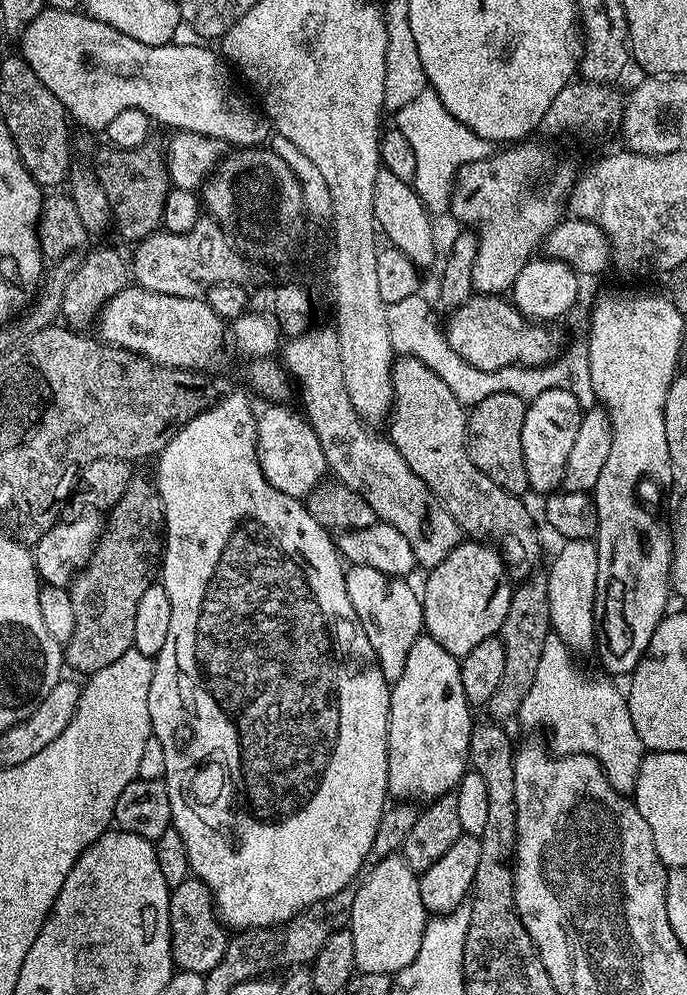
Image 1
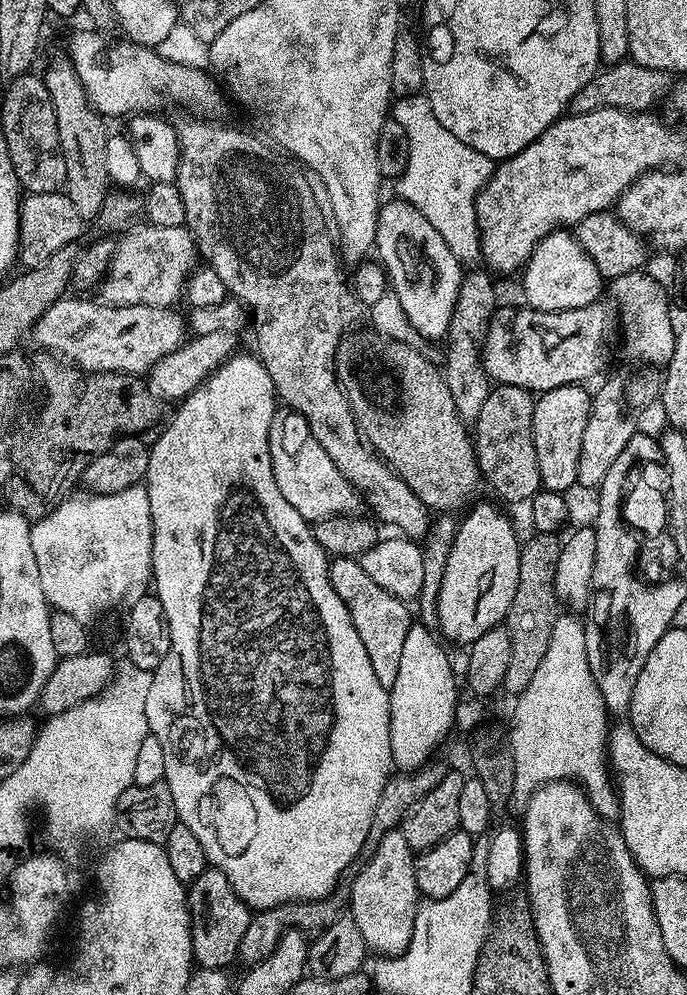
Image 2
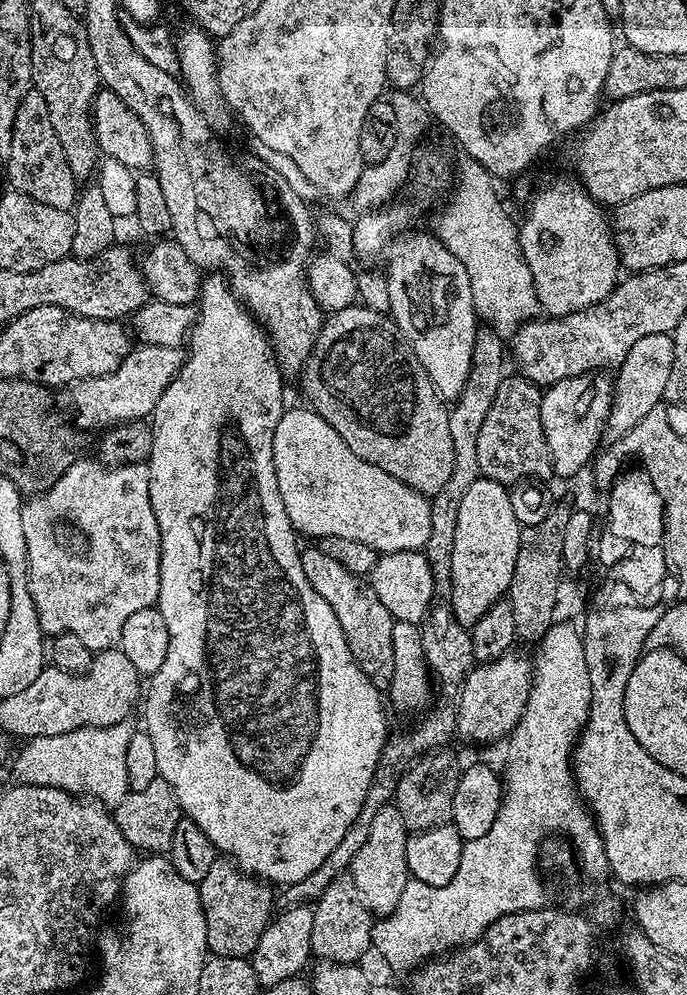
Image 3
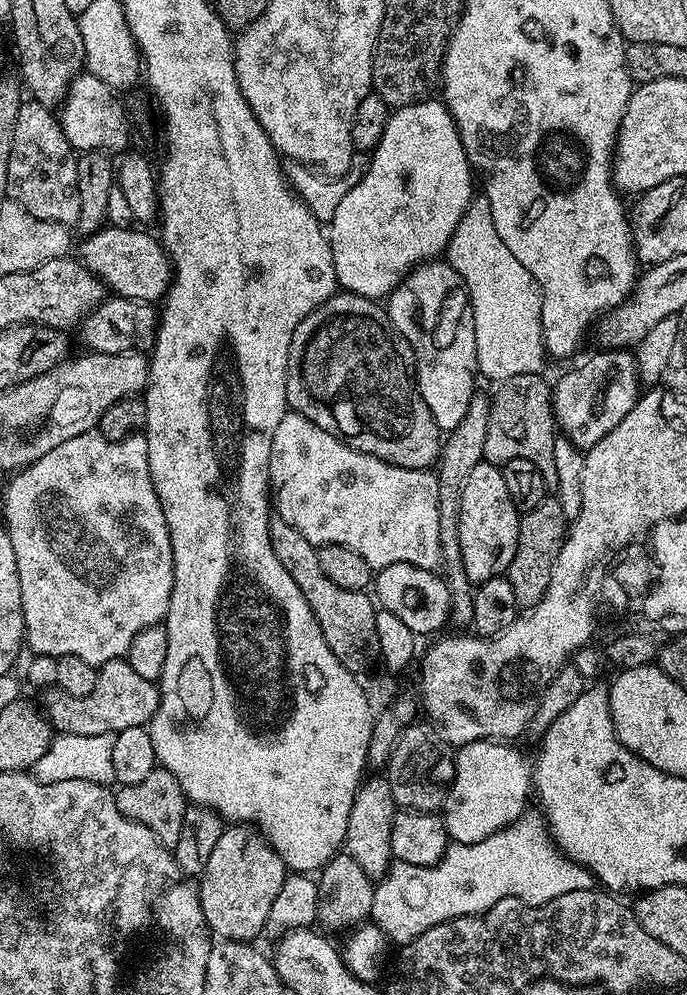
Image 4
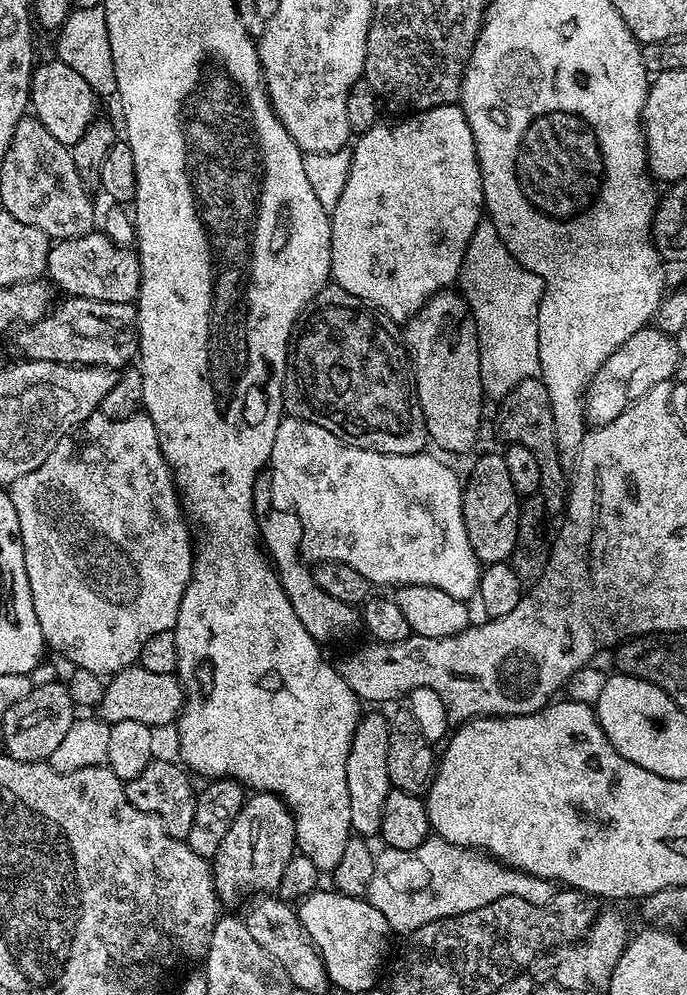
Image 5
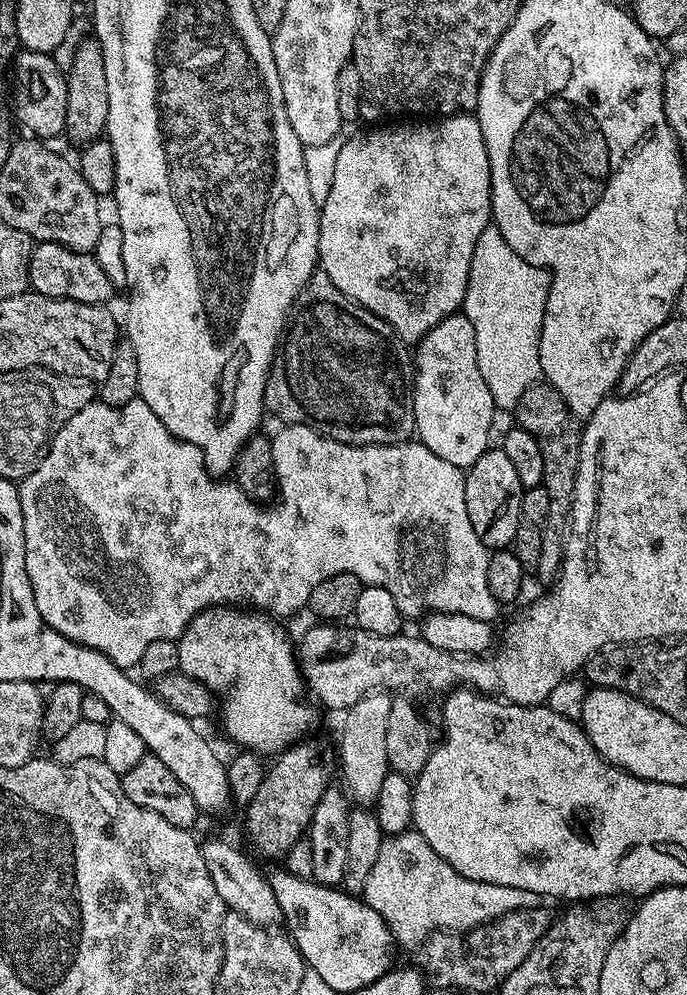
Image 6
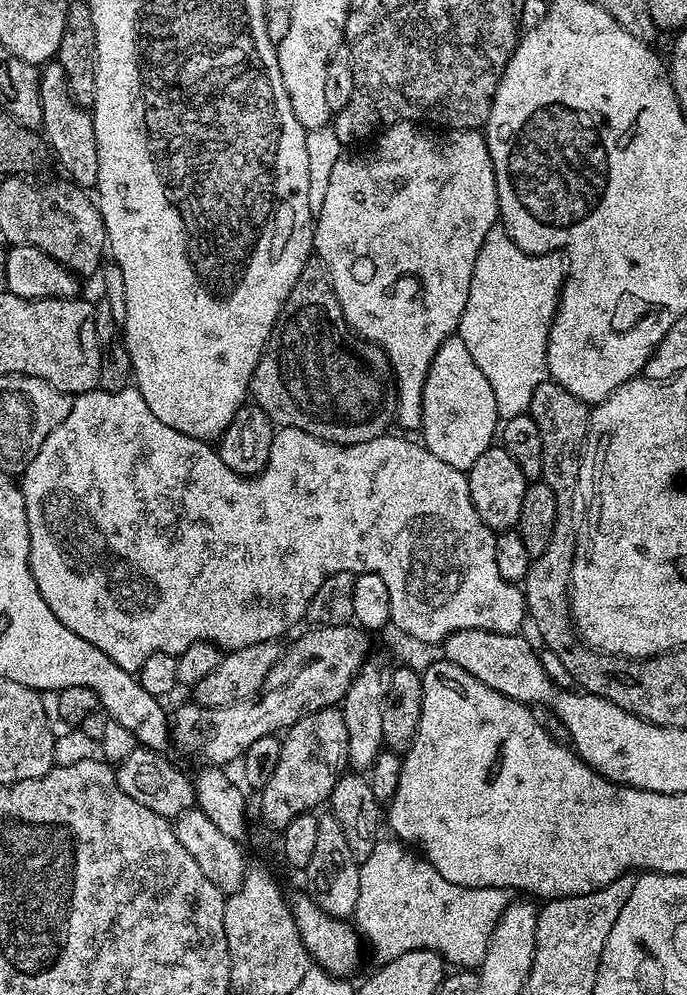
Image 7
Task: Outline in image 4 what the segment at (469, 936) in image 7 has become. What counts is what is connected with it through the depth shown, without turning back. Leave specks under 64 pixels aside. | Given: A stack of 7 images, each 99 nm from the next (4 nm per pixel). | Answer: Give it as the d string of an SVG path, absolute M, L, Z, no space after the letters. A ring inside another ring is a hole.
M509 826L490 838L473 844L449 843L444 855L433 864L411 864L396 860L375 881L371 923L384 931L389 941L403 946L418 934L447 920L477 916L490 910L502 898L514 898L524 904L545 904L570 890L593 887L591 872L572 862L559 864L540 845L536 828Z

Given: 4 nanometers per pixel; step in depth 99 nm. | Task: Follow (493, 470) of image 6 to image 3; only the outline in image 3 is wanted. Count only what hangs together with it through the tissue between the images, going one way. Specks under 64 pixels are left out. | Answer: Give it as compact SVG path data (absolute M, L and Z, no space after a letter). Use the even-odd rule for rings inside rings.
M479 479L466 491L458 509L458 524L451 553L451 578L453 580L453 610L458 622L465 626L478 623L490 610L490 606L505 599L510 582L514 578L514 562L518 562L518 542L521 525L514 518L514 506L510 506L510 491L493 480Z

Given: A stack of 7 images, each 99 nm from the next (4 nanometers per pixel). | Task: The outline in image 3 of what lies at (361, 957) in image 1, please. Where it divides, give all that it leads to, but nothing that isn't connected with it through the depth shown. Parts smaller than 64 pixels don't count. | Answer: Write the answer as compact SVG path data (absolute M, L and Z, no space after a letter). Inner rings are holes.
M395 803L384 805L367 821L368 837L352 860L350 873L355 886L373 917L389 916L398 906L398 898L402 898L402 890L406 890L406 882L410 879L406 866L406 842L410 835L407 826L402 822L402 814Z

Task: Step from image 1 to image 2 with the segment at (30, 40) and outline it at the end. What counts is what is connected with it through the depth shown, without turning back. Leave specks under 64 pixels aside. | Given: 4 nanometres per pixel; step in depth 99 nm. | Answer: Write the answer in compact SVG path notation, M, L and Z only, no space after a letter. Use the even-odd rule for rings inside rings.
M87 31L76 32L69 38L66 55L74 66L90 102L100 111L101 116L111 118L148 114L159 109L156 107L163 100L169 100L172 104L189 104L190 107L197 108L192 110L200 114L212 114L219 106L221 89L207 71L194 70L186 65L164 60L156 50L134 44L127 38L111 40L104 36L108 34L103 31Z

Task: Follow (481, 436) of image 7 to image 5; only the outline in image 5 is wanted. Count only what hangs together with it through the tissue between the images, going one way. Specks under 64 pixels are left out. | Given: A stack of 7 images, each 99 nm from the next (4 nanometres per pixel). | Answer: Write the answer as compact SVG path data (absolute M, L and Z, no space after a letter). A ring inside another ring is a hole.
M445 290L435 296L431 296L421 308L414 313L409 320L403 325L402 339L410 353L410 363L414 369L414 395L416 401L420 404L420 409L424 415L424 424L428 427L428 434L433 445L437 444L441 448L439 451L444 452L464 452L467 448L472 448L476 444L476 435L480 432L480 419L484 416L484 403L486 397L484 387L480 381L480 337L476 335L476 323L472 321L472 311L468 301L463 295L456 290Z

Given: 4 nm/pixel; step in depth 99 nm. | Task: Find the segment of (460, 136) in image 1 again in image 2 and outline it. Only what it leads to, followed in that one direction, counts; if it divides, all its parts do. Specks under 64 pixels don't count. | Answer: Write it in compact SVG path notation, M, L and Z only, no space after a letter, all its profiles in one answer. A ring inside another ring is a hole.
M413 94L410 96L401 96L391 105L391 119L406 130L408 139L408 165L406 170L395 181L399 199L410 202L438 234L442 234L442 242L450 246L450 254L460 260L461 265L468 266L471 260L479 261L480 254L480 228L476 225L476 195L484 188L484 184L492 177L494 162L486 158L478 150L474 150L466 142L454 138L438 118L434 118L434 110L430 106L428 97L423 94Z

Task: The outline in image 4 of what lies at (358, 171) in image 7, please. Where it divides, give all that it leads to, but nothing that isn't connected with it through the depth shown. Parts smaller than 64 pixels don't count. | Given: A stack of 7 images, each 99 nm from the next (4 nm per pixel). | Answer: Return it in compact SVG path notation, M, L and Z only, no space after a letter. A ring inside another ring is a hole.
M440 98L419 100L416 104L395 109L395 111L389 115L388 121L386 122L386 130L382 130L382 138L376 143L376 147L372 149L367 160L368 169L365 170L364 177L362 177L353 188L349 187L347 191L345 191L336 212L334 212L330 223L330 243L332 245L332 257L334 258L337 285L339 285L343 291L350 292L354 296L364 296L367 300L380 302L390 297L392 293L403 284L404 277L412 271L414 266L435 261L447 253L448 244L452 241L452 235L458 224L462 222L468 205L471 204L474 199L474 191L472 192L474 169L472 165L469 164L468 155L462 146L462 138L460 137L458 126L454 122L454 118L448 113L448 105Z

